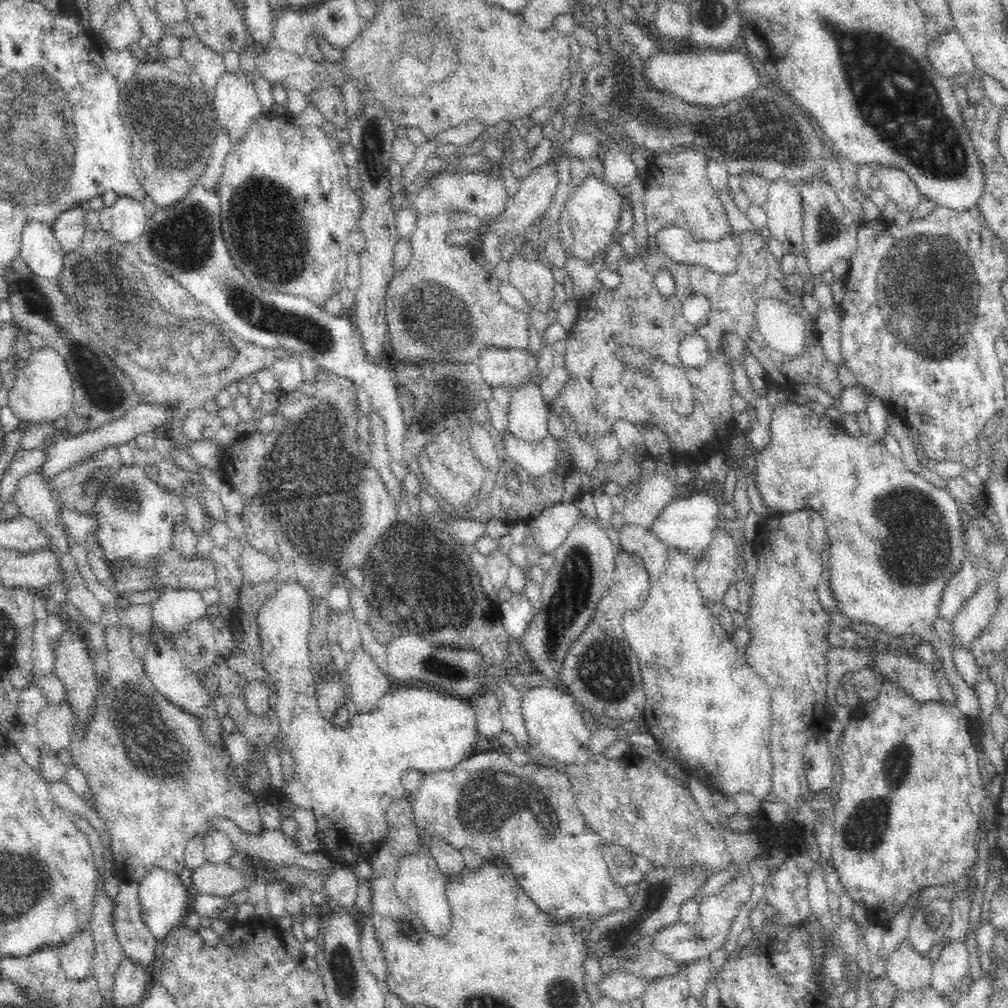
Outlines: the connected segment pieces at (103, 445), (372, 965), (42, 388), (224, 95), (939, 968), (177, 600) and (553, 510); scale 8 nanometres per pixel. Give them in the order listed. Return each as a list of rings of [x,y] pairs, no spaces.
[[[141,403],[135,408],[129,409],[128,412],[125,413],[125,416],[102,424],[99,428],[61,439],[50,446],[48,452],[46,452],[46,462],[44,462],[42,466],[44,477],[53,478],[56,474],[68,470],[70,466],[81,462],[84,458],[90,457],[97,451],[102,451],[110,446],[118,446],[126,443],[130,444],[132,440],[138,437],[138,435],[144,435],[154,430],[158,430],[158,428],[162,426],[168,426],[172,416],[173,414],[169,413],[168,408]]]
[[[369,911],[361,915],[362,918],[362,955],[368,970],[378,979],[378,982],[385,984],[385,976],[387,975],[387,966],[385,963],[384,951],[378,939],[371,920]]]
[[[12,346],[8,360],[18,366],[15,373],[14,388],[9,390],[8,405],[19,420],[30,423],[53,423],[65,417],[72,409],[75,390],[69,368],[58,351],[52,347],[32,350],[29,358],[20,358]]]
[[[240,68],[225,71],[213,92],[214,112],[219,126],[227,128],[232,140],[237,141],[254,118],[265,115],[254,89],[257,75],[246,76]]]
[[[944,943],[944,950],[933,963],[930,985],[942,994],[950,994],[961,986],[962,979],[970,970],[970,952],[966,944]]]
[[[200,590],[153,591],[158,594],[158,597],[151,602],[153,603],[152,620],[159,628],[179,634],[194,621],[209,616],[209,606],[204,602],[204,592]]]
[[[559,502],[547,506],[530,522],[532,538],[544,554],[552,555],[581,516],[581,511],[574,502]]]

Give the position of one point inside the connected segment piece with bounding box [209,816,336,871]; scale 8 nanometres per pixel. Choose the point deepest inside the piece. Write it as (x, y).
(271, 845)

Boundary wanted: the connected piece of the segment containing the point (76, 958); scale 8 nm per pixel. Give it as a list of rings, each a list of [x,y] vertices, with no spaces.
[[[89,930],[82,932],[68,944],[55,946],[54,950],[58,954],[63,972],[72,980],[81,981],[92,976],[96,946]]]

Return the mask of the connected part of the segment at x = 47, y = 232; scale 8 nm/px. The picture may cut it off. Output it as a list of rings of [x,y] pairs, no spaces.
[[[28,220],[23,226],[19,255],[34,274],[56,281],[63,268],[65,252],[51,224]]]

